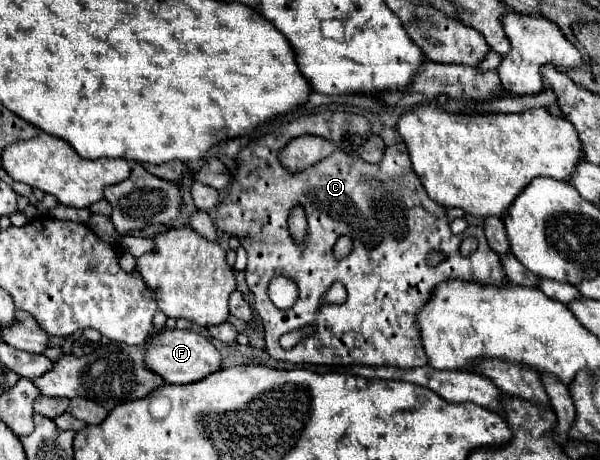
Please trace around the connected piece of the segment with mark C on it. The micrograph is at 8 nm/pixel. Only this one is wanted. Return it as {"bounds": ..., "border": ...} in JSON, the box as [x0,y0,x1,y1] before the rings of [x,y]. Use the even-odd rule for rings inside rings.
{"bounds":[217,110,505,368],"border":[[[317,110],[311,114],[297,116],[279,124],[273,132],[257,138],[249,146],[245,146],[237,156],[237,176],[229,186],[227,196],[217,206],[217,226],[239,238],[241,246],[247,250],[247,284],[255,294],[255,312],[261,318],[265,328],[265,344],[269,356],[281,362],[291,364],[363,364],[363,366],[395,366],[395,368],[417,368],[427,364],[427,356],[421,354],[421,330],[417,328],[417,314],[419,310],[431,300],[433,290],[437,284],[447,280],[465,280],[465,282],[479,282],[479,284],[505,284],[505,272],[501,264],[501,256],[491,250],[487,244],[485,232],[481,226],[467,226],[461,236],[449,232],[449,222],[445,212],[441,212],[441,204],[429,200],[421,180],[411,168],[411,160],[403,142],[387,146],[385,158],[379,164],[367,164],[359,158],[357,148],[363,144],[363,134],[371,134],[371,124],[365,116],[353,112],[339,112],[339,110]],[[301,134],[321,136],[329,142],[341,146],[343,142],[351,142],[351,152],[337,148],[327,160],[321,160],[303,172],[289,172],[279,162],[279,150],[291,138]],[[303,204],[307,222],[309,222],[309,236],[305,246],[297,246],[287,228],[287,216],[291,206]],[[339,236],[353,238],[353,252],[343,258],[333,258],[333,244]],[[473,236],[479,240],[479,248],[469,258],[461,256],[459,244],[463,238]],[[431,252],[443,254],[443,260],[435,266],[427,264],[427,256]],[[285,276],[297,284],[299,298],[297,302],[287,308],[279,310],[269,294],[267,286],[271,278]],[[333,282],[341,282],[347,290],[347,300],[343,304],[327,304],[323,302],[327,290]],[[311,326],[313,332],[305,336],[297,346],[291,350],[283,350],[279,346],[279,338],[287,332],[301,330]]]}

